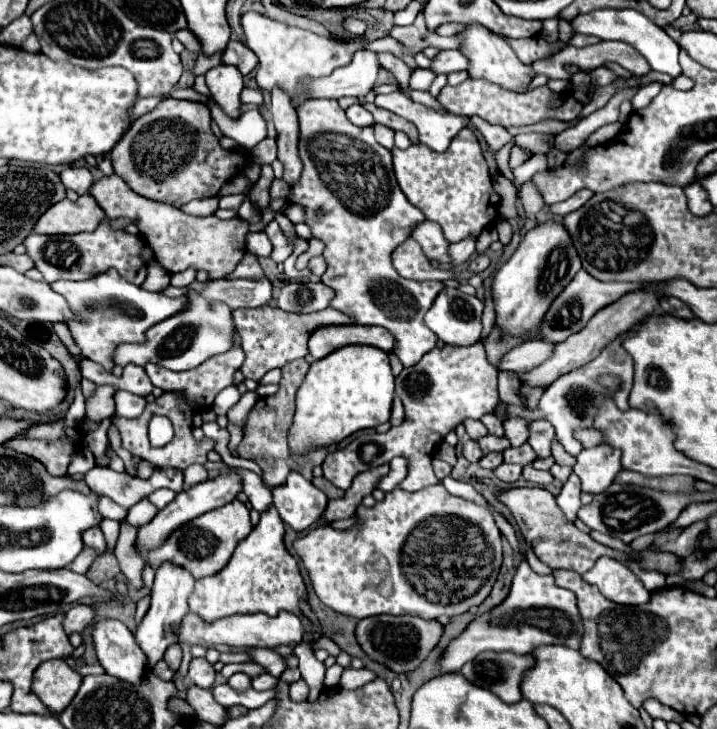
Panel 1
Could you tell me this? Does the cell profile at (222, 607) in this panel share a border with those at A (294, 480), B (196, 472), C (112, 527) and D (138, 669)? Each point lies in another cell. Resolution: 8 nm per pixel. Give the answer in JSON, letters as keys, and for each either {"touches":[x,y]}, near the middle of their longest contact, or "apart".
{"A":{"touches":[278,513]},"B":"apart","C":"apart","D":"apart"}

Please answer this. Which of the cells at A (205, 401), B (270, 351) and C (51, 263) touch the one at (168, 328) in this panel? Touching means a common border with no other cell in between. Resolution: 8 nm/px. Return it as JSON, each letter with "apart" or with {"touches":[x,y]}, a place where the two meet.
{"A":{"touches":[193,367]},"B":{"touches":[234,324]},"C":"apart"}

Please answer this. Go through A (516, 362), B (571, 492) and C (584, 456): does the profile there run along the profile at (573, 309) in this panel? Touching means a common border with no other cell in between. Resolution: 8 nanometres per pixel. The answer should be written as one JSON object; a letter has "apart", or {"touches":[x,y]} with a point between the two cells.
{"A":{"touches":[544,341]},"B":"apart","C":"apart"}

